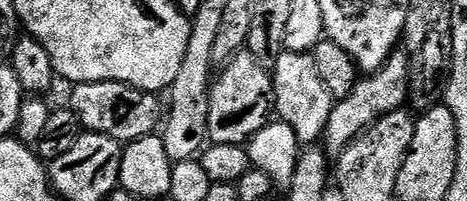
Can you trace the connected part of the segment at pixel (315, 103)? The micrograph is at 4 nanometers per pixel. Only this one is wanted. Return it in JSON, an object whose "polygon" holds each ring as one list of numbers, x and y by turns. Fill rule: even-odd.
{"polygon":[[283,49,273,63,272,77,277,117,292,126,299,143,317,143,325,135,326,125,330,113,334,111,336,99,324,84,324,80,320,80,318,69,314,67,313,53,297,54]]}

